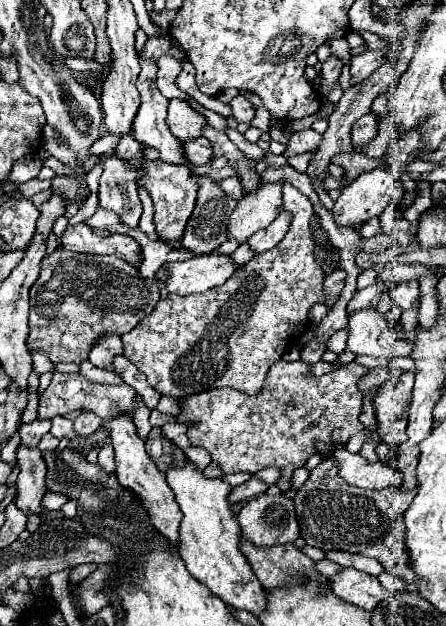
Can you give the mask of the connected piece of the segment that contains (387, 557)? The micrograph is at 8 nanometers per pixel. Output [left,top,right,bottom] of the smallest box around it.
[293,457,417,583]

